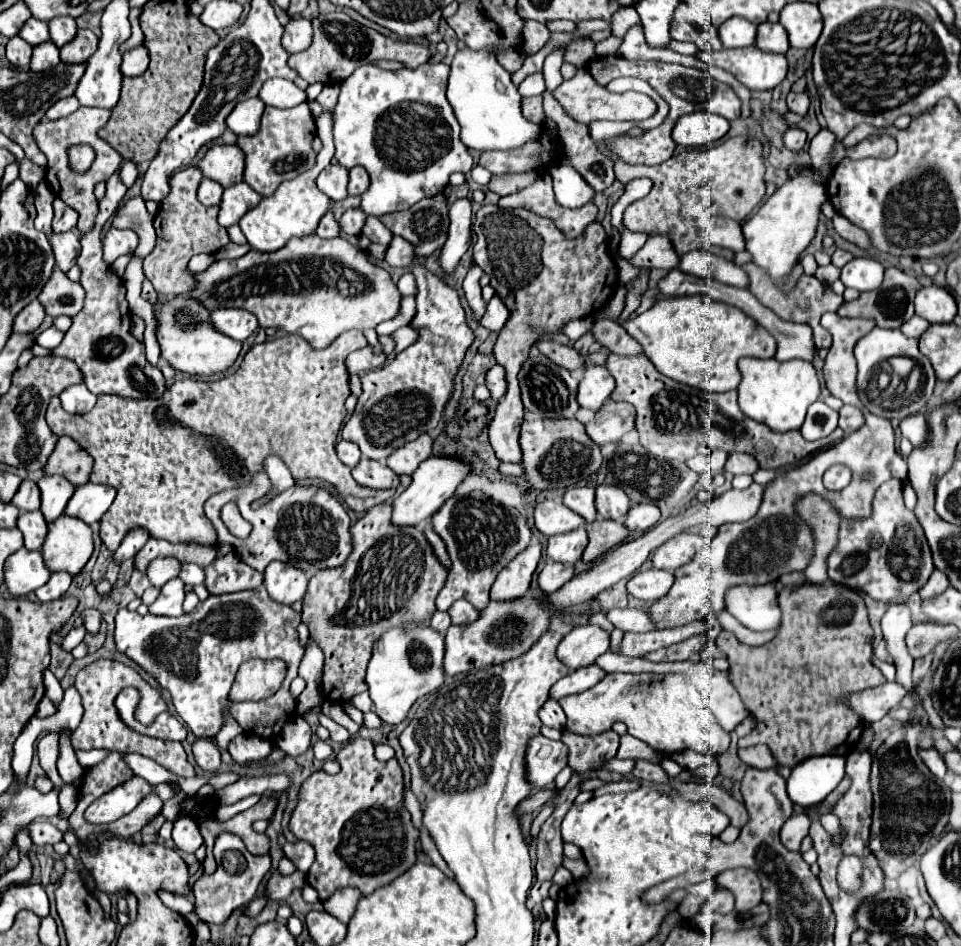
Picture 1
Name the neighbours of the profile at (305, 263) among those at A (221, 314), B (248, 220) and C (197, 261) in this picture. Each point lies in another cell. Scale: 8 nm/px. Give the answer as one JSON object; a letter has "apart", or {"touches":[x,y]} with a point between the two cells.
{"A":{"touches":[243,308]},"B":{"touches":[283,245]},"C":{"touches":[204,271]}}

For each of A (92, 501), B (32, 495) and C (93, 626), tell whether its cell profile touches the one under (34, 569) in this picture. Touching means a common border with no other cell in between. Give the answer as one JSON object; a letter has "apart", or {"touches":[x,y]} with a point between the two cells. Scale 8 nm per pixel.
{"A":"apart","B":"apart","C":"apart"}

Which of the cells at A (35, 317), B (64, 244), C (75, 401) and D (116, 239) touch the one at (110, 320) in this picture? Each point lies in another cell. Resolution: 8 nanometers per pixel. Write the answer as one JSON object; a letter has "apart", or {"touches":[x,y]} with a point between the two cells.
{"A":"apart","B":{"touches":[79,249]},"C":{"touches":[90,390]},"D":{"touches":[102,254]}}

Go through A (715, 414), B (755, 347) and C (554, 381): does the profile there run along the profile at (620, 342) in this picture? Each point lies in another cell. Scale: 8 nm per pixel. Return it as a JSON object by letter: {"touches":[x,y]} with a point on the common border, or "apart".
{"A":{"touches":[625,354]},"B":{"touches":[631,336]},"C":"apart"}

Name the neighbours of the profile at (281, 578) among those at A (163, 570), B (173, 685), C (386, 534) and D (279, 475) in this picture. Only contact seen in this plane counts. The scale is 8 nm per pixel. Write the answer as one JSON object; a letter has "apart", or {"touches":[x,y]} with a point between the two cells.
{"A":"apart","B":{"touches":[274,599]},"C":{"touches":[306,588]},"D":"apart"}

